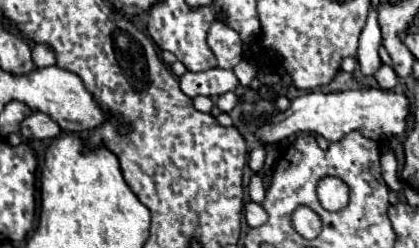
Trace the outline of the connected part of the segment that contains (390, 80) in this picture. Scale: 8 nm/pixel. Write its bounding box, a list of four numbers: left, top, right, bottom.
[375,65,397,89]

